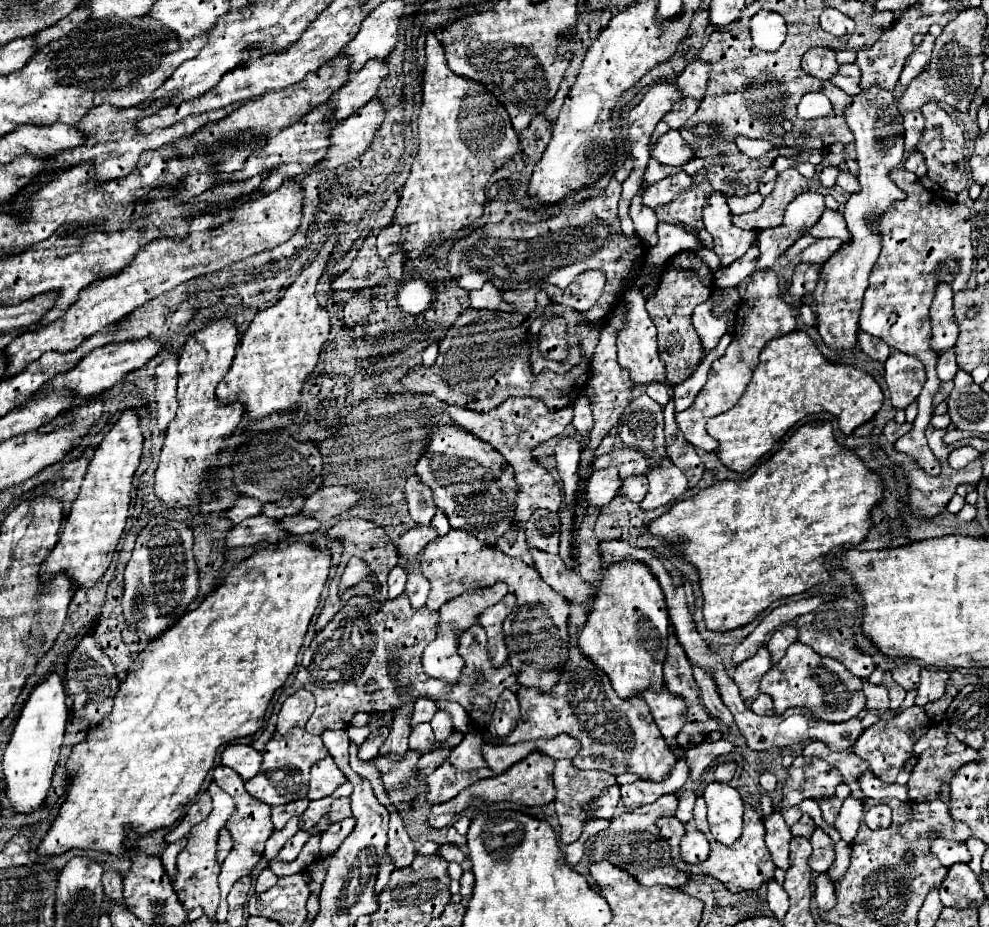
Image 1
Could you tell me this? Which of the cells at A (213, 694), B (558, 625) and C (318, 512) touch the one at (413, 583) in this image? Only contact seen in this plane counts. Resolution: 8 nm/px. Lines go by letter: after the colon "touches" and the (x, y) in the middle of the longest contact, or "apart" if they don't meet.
A: apart
B: touches (429, 585)
C: apart

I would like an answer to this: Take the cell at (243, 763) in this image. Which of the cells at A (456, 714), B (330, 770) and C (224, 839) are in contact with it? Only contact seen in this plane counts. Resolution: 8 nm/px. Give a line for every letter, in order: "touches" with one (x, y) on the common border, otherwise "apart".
A: apart
B: apart
C: apart

